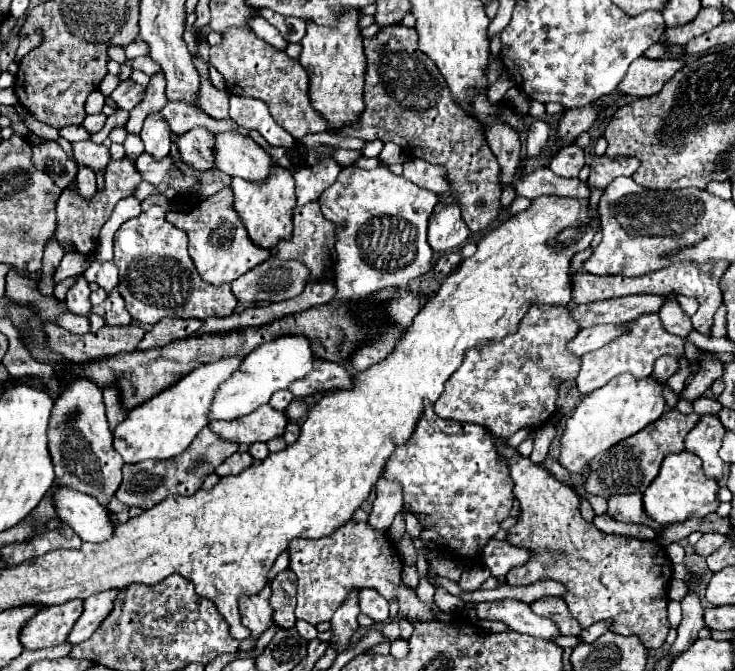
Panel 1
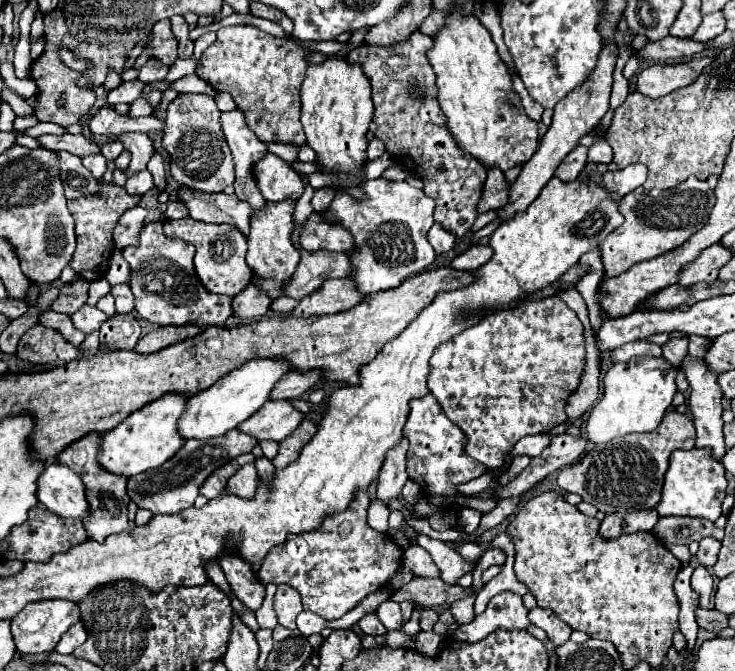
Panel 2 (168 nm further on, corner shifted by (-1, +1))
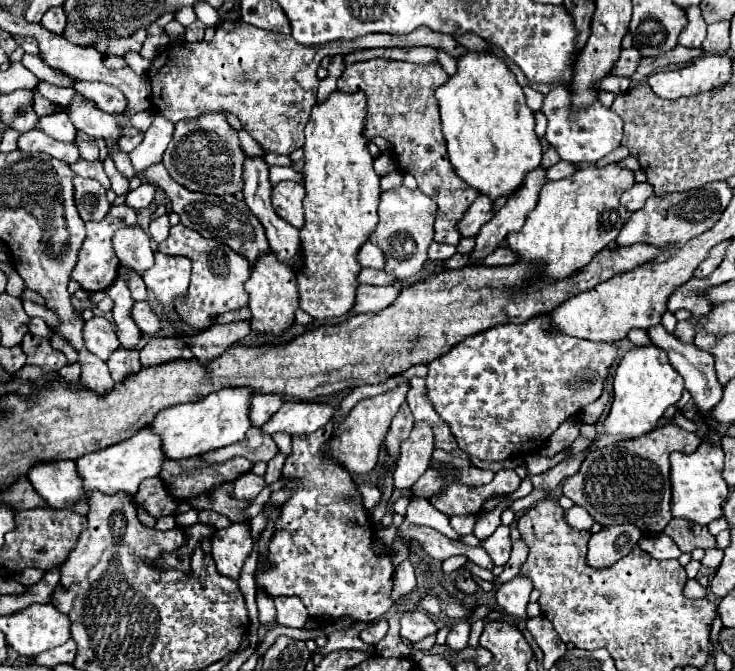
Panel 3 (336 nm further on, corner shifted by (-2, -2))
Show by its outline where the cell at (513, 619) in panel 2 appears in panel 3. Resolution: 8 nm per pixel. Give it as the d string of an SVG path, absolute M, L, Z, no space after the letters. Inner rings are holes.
M515 576L513 580L505 582L499 590L497 590L497 604L517 616L517 618L523 618L527 616L525 614L525 606L529 604L529 594L533 590L533 584L527 576Z

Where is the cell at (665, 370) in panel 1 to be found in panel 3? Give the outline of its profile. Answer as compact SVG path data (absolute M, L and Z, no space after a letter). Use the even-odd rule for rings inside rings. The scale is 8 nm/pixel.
M687 320L683 322L677 322L677 328L675 328L675 336L683 342L693 342L693 336L695 336L695 330L691 328L691 324L687 324Z

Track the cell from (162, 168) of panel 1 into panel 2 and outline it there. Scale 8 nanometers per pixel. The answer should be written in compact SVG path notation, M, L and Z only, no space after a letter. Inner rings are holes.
M144 169L142 173L134 173L134 177L128 177L124 187L130 195L144 195L146 191L150 191L154 187L152 173L148 169Z

